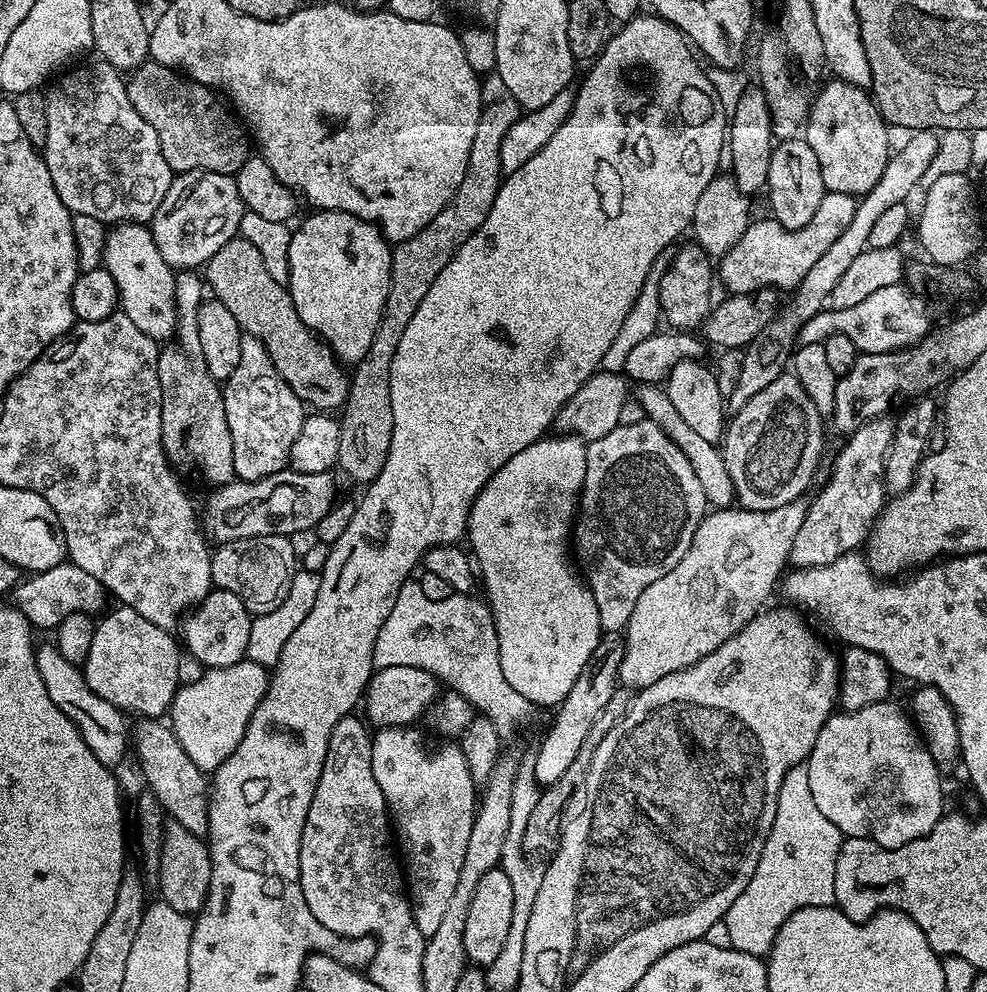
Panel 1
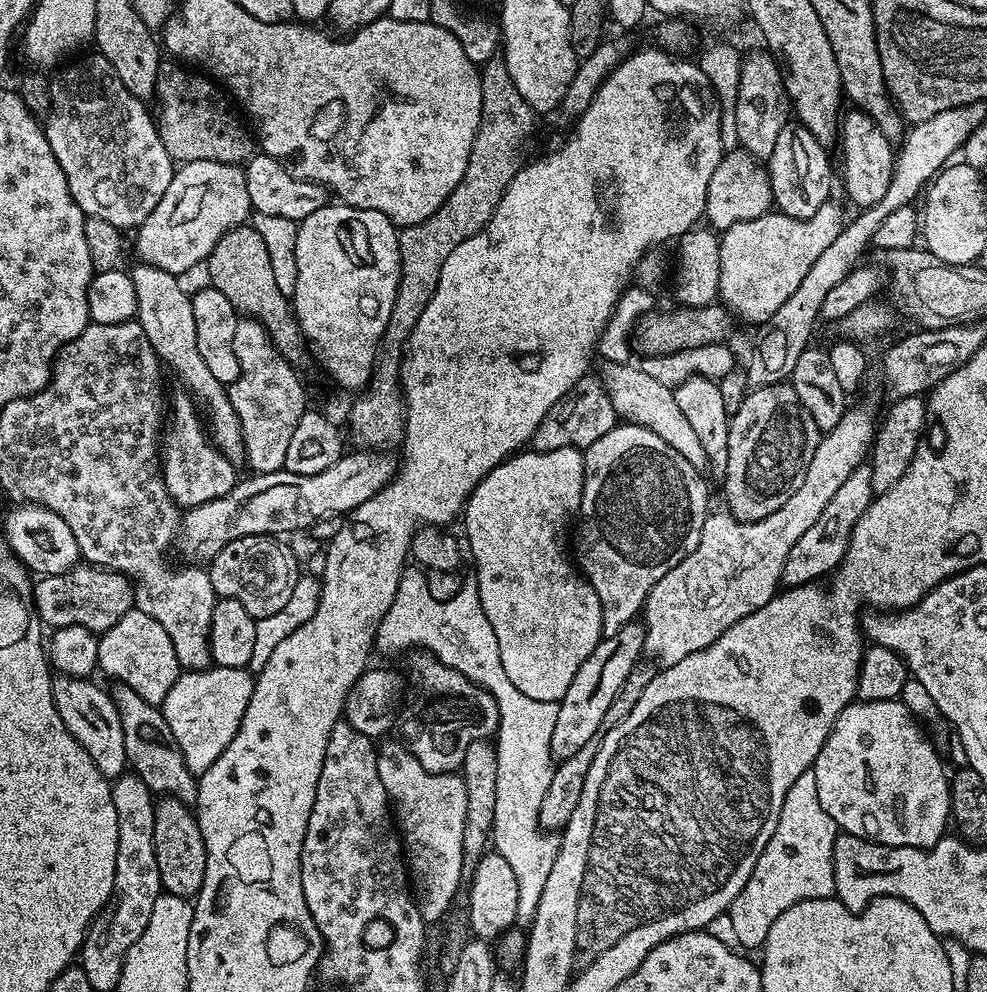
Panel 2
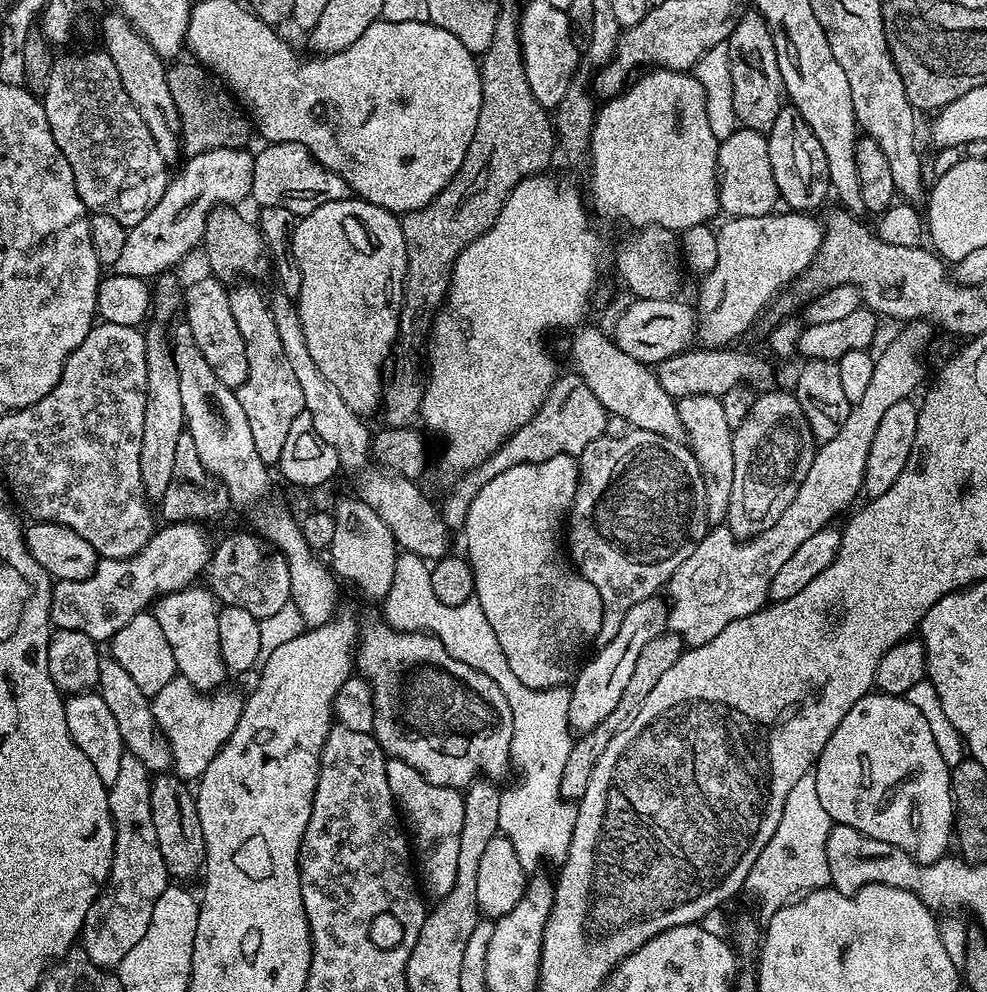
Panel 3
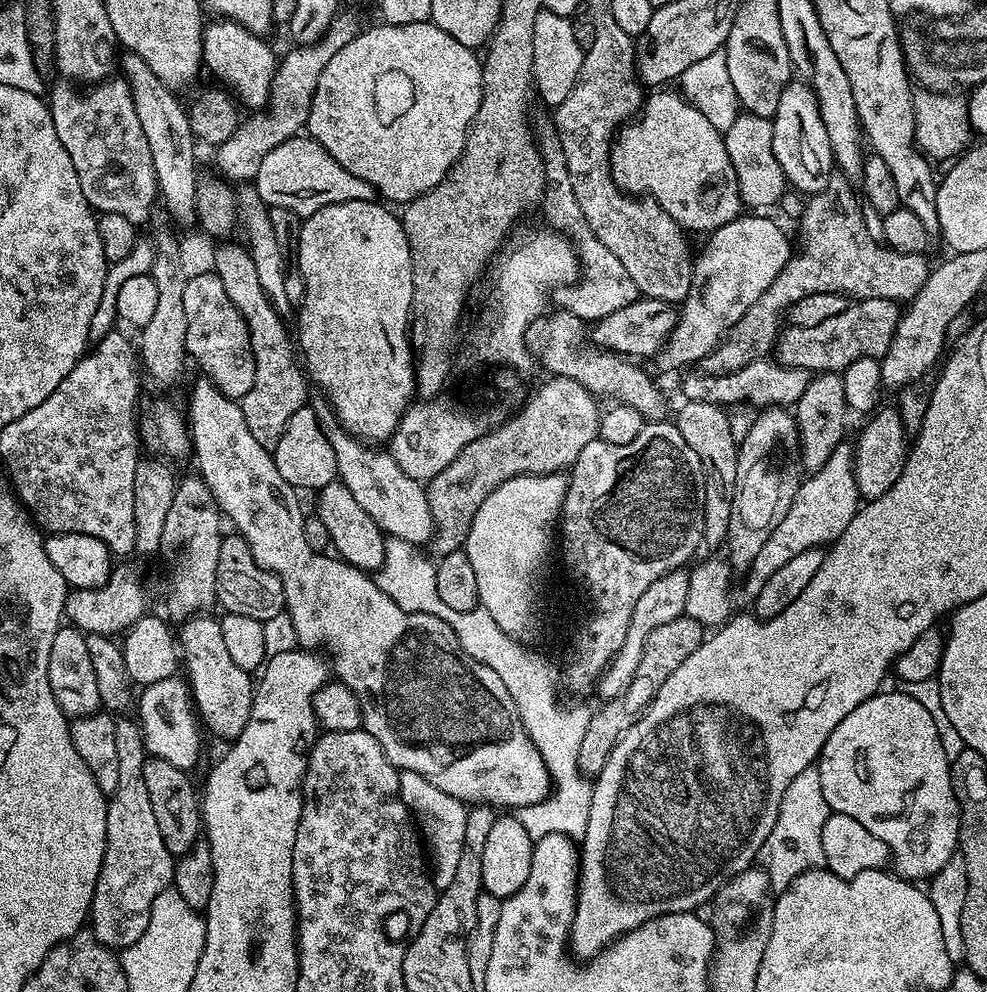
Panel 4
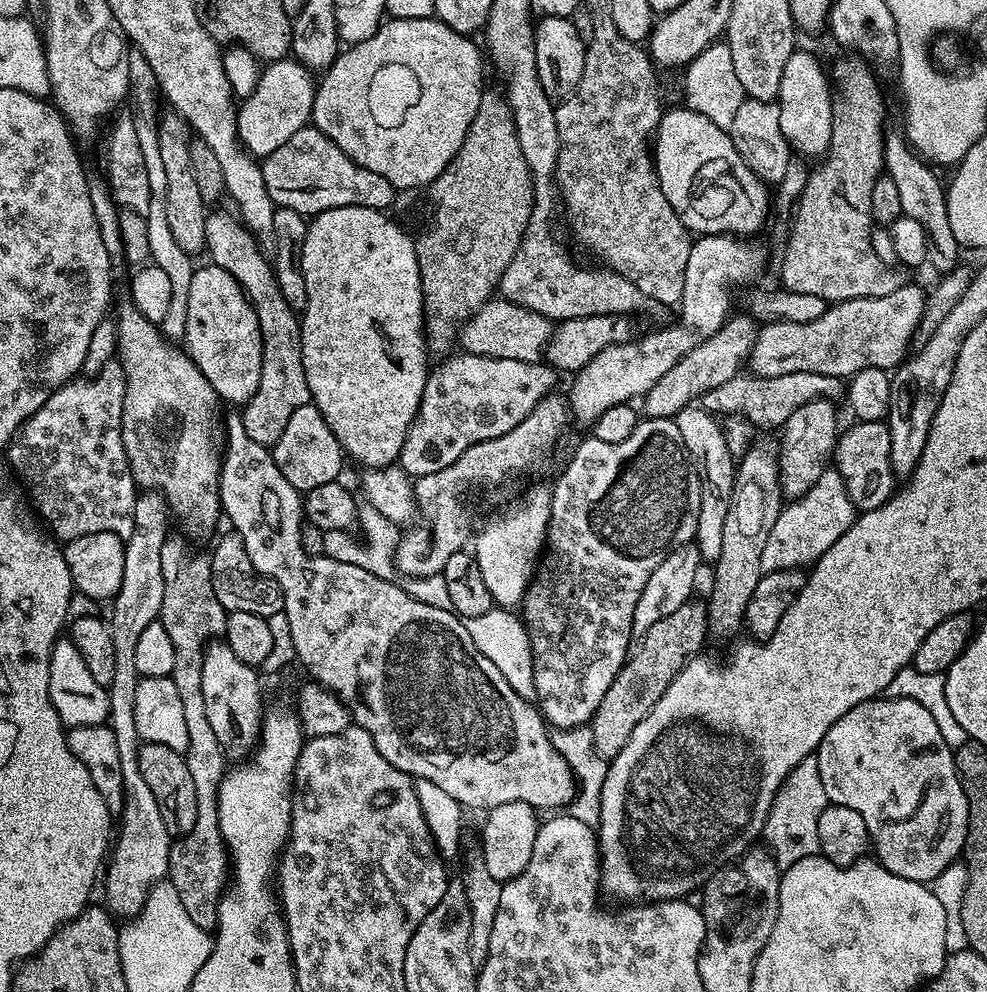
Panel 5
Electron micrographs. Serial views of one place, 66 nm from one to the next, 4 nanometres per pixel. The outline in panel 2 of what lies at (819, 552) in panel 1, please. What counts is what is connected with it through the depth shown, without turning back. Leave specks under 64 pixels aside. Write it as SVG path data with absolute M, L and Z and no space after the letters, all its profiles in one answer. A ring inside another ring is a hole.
M868 466L854 469L850 478L846 478L846 482L842 482L842 486L838 486L838 494L834 494L834 498L830 498L826 510L822 510L822 514L818 514L814 526L810 526L810 530L806 530L806 534L802 534L802 538L798 538L798 542L794 542L780 575L781 581L788 588L797 588L799 584L811 584L819 581L821 579L819 576L827 577L835 572L837 566L843 562L850 534L854 530L858 518L862 518L862 514L874 499L870 472L871 467Z

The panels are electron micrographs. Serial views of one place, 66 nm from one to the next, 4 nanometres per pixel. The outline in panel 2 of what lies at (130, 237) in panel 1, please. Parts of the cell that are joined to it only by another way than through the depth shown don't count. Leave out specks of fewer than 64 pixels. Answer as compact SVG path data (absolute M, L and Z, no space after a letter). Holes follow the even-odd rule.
M143 262L137 263L136 269L131 269L132 289L136 295L136 315L135 319L142 326L146 338L150 338L150 346L154 346L157 358L161 365L173 368L180 375L183 387L189 396L196 401L201 409L206 410L206 427L213 444L224 457L233 462L244 460L244 439L242 438L242 428L238 422L238 414L234 414L234 406L228 397L227 387L210 374L210 369L206 367L206 362L202 359L202 354L198 354L198 334L194 326L194 306L192 297L182 293L175 276L171 276L166 270L158 270L153 264Z

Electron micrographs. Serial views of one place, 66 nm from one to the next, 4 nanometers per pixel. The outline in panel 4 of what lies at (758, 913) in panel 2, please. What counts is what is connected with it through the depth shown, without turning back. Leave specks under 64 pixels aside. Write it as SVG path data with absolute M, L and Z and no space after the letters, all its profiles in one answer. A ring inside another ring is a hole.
M819 767L802 770L802 774L786 786L786 794L782 794L782 806L778 810L778 822L774 822L774 830L770 830L770 838L766 838L762 849L762 867L773 889L789 888L803 872L824 864L822 826L826 826L829 814L828 803L822 794Z

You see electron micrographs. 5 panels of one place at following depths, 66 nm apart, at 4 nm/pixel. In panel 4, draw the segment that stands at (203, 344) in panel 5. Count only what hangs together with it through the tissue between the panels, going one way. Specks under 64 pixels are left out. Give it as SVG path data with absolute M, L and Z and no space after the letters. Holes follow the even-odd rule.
M215 271L190 277L186 282L186 295L183 296L186 306L186 346L185 353L201 368L203 375L222 390L231 400L239 401L246 394L250 394L250 386L254 386L254 354L250 346L250 334L238 306L230 302L230 294L226 294L226 286L216 277Z

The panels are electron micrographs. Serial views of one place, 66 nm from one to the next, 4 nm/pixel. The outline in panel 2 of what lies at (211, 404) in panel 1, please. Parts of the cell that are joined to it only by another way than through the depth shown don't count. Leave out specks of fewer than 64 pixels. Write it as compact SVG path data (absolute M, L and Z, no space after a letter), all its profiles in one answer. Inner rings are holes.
M179 391L173 394L172 409L166 412L166 427L162 432L162 475L177 508L187 510L202 506L204 502L214 502L214 498L222 498L222 494L230 494L238 475L237 465L226 459L213 444L196 401L187 391Z

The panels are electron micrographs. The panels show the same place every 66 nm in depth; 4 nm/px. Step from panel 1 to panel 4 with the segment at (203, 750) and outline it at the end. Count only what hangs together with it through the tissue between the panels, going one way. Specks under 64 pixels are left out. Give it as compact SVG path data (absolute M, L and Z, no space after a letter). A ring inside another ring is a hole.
M179 675L162 678L162 682L147 685L139 693L138 708L140 716L138 723L140 731L144 734L144 751L149 757L157 756L170 766L178 766L185 770L192 767L200 760L200 732L202 724L192 702L192 693L185 681Z

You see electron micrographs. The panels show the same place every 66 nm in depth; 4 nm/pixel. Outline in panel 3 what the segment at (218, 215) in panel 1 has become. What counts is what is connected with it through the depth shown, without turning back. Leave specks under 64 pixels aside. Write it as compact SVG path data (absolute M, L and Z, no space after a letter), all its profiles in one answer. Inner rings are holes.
M247 147L238 149L212 149L189 155L183 161L180 176L173 175L168 189L162 194L158 206L127 229L125 245L118 260L110 267L117 276L155 278L168 274L180 264L186 254L201 247L207 216L216 205L240 206L252 194L255 155Z

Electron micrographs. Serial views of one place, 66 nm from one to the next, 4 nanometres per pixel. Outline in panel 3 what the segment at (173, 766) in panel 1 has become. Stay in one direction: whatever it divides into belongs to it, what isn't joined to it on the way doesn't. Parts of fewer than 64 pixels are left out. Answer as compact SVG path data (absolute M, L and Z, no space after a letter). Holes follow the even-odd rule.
M111 658L101 659L96 688L102 702L106 702L114 722L118 722L118 734L122 734L127 755L138 758L138 762L142 762L149 773L167 773L172 768L172 751L162 730L156 725L150 697L142 694L134 678L130 678L130 674L126 674L126 670Z

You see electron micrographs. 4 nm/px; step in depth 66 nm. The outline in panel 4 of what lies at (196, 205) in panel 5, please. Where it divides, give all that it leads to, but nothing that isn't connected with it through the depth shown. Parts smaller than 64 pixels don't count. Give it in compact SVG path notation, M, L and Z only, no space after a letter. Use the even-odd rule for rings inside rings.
M125 51L122 56L122 68L124 64L123 79L128 81L128 89L132 95L134 102L134 110L138 110L138 122L142 122L142 134L146 134L146 146L150 146L150 158L154 158L154 172L156 174L156 187L158 189L159 199L162 201L162 208L169 212L174 219L180 224L197 223L196 217L196 188L198 185L198 177L196 178L196 146L198 140L191 130L191 122L189 120L189 109L183 104L173 89L168 88L162 82L162 78L158 78L158 74L154 74L154 70L150 70L150 66L142 60L136 52Z

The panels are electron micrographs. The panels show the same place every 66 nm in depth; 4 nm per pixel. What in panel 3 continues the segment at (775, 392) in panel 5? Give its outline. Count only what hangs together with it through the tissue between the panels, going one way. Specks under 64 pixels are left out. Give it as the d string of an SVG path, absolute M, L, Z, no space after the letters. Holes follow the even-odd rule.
M698 346L666 358L661 364L655 365L654 371L658 382L662 382L662 390L677 398L694 394L721 397L740 385L771 385L768 383L772 380L772 368L762 357L755 356L752 352L735 352L734 349L732 346L722 348Z

